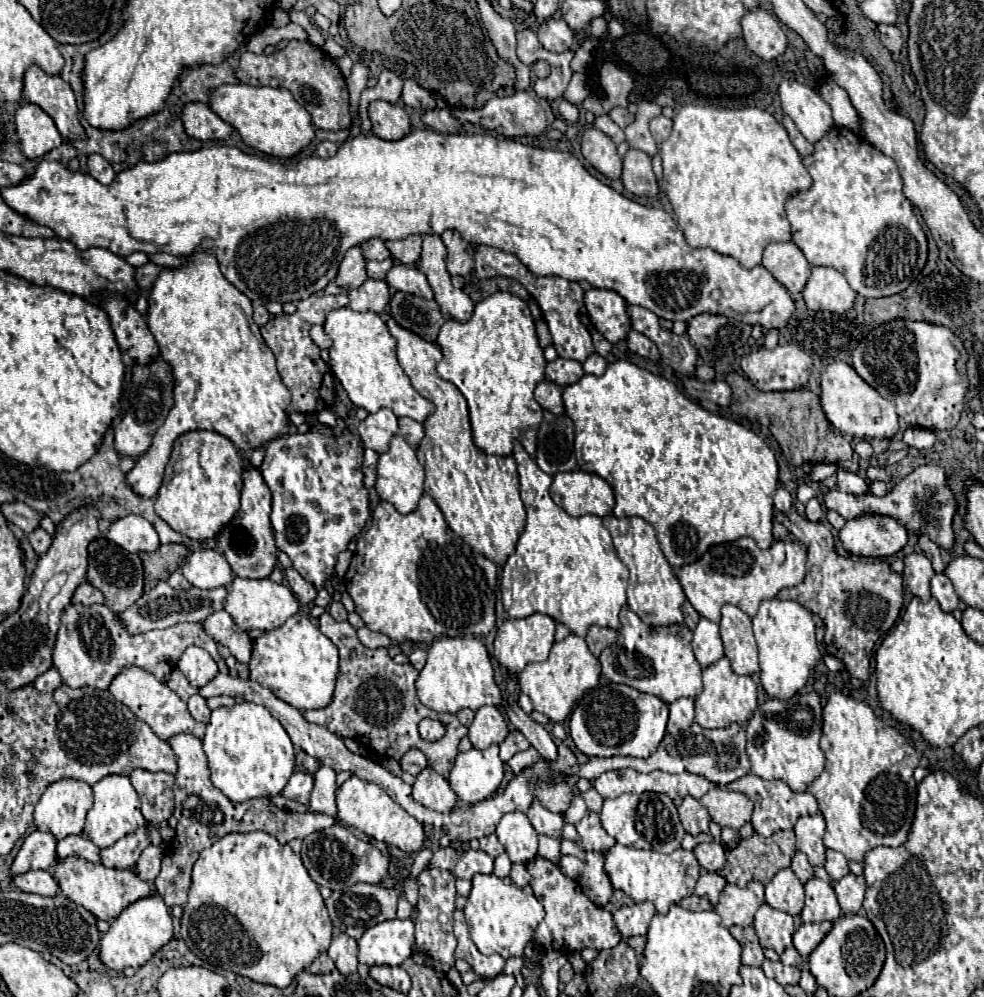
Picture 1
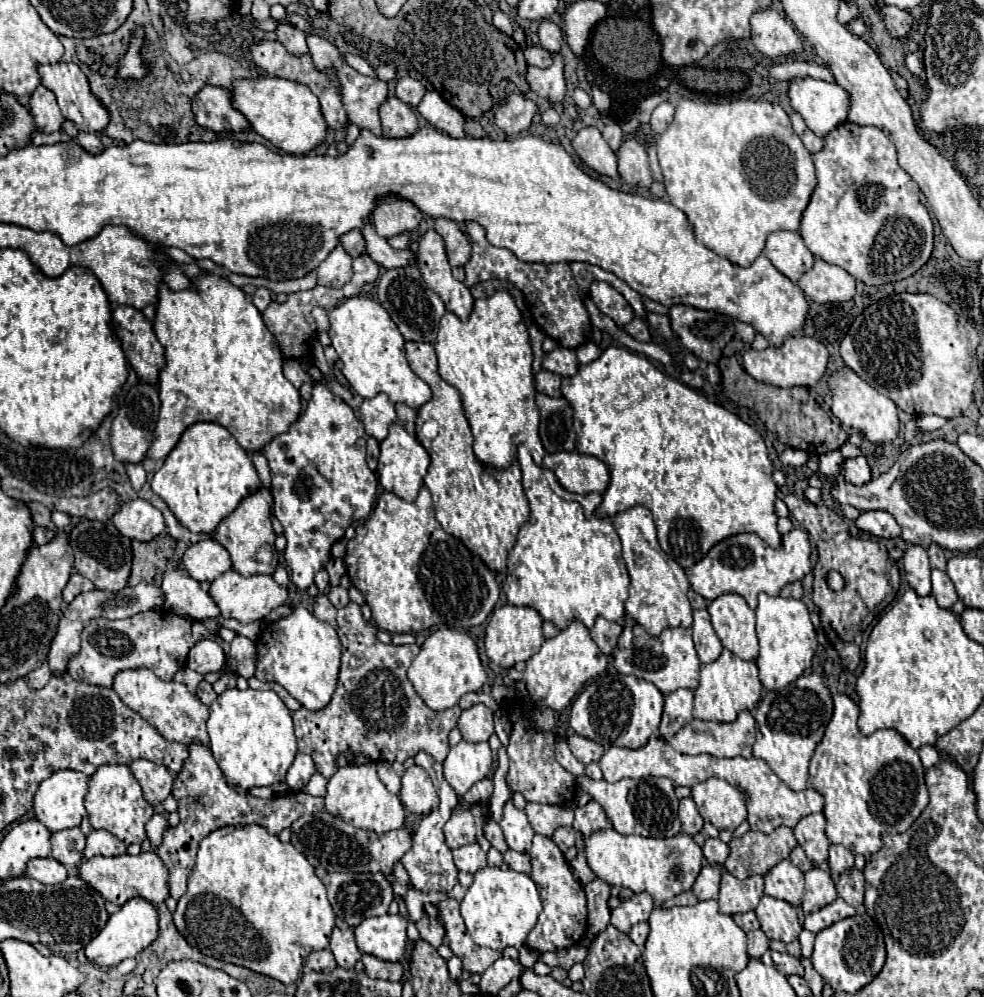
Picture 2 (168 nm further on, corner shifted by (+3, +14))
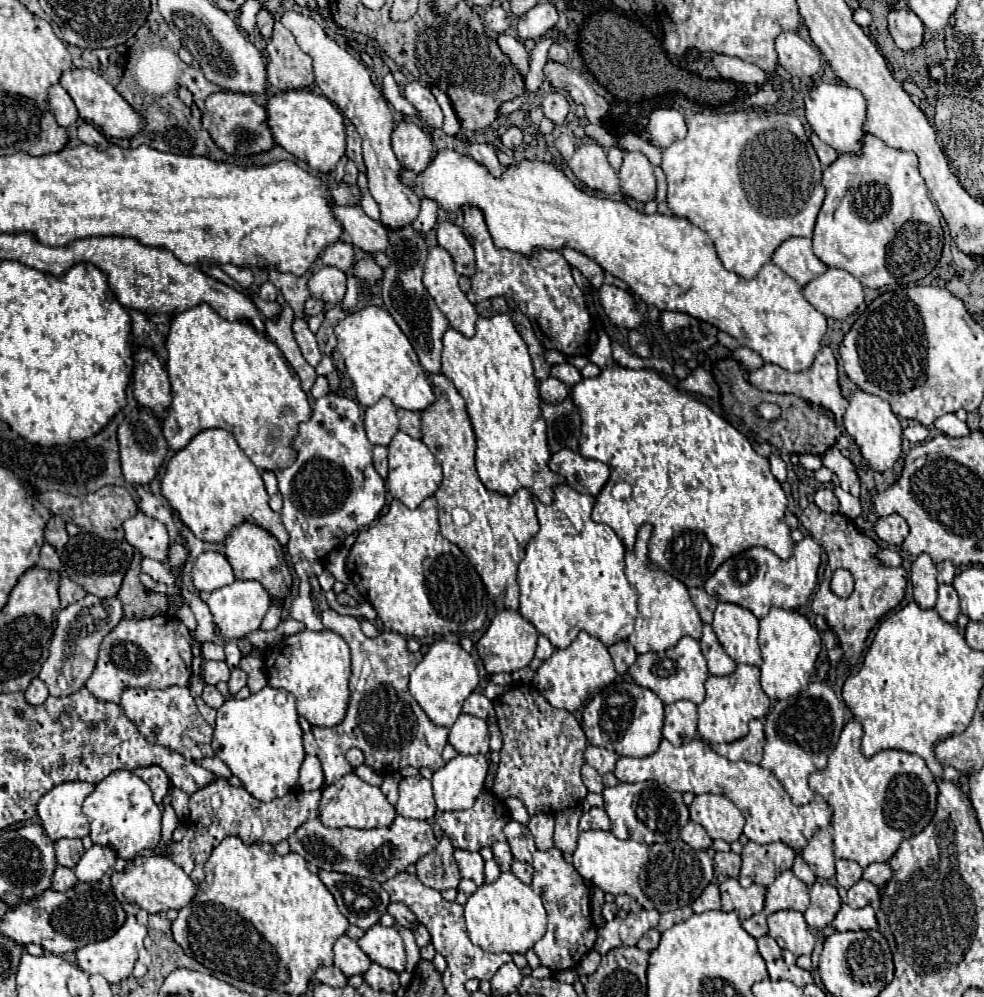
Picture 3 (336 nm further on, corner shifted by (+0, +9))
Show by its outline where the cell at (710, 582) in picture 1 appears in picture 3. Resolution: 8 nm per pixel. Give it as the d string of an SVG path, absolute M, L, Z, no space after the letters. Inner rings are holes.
M804 536L800 542L794 544L794 554L788 560L780 560L774 552L756 546L722 562L720 568L706 580L704 590L720 602L732 602L744 606L756 618L762 618L768 614L772 606L798 610L802 604L806 604L812 590L816 588L818 566L820 566L820 546L810 536Z

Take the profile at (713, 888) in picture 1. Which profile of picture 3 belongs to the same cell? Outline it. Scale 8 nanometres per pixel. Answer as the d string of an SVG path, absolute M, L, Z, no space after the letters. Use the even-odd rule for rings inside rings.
M710 882L704 892L694 900L692 904L692 910L694 912L706 912L706 910L718 910L720 908L720 890L718 890L718 884L716 882Z

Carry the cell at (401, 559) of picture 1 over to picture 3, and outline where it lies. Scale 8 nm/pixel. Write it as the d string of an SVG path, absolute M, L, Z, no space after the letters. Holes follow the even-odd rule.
M434 496L426 498L416 510L392 500L388 514L378 516L368 528L360 530L348 554L346 572L356 590L376 610L384 630L424 638L448 632L476 632L486 622L488 592L464 552L440 534Z

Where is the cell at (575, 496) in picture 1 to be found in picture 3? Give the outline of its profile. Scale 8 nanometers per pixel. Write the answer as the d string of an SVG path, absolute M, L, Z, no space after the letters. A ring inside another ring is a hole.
M560 450L552 454L548 466L566 478L566 484L572 486L580 494L592 494L598 496L604 484L608 482L610 468L604 462L582 458L578 452L572 450Z

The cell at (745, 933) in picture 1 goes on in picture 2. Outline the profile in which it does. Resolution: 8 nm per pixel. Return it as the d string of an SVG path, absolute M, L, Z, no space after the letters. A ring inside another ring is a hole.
M753 911L743 913L743 915L735 915L733 919L735 919L735 923L737 923L737 925L739 925L743 931L759 929L759 921L757 921L757 917L755 917L755 913L753 913Z

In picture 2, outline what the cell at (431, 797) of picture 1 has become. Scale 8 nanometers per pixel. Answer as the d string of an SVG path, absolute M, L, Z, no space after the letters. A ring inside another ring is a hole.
M413 765L401 777L399 799L405 811L413 815L427 815L437 807L437 789L425 769Z

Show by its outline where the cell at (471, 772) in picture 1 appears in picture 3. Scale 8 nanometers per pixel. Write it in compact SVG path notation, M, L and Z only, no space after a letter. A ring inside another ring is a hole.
M458 754L432 776L434 798L440 812L466 810L484 788L488 758L484 754Z

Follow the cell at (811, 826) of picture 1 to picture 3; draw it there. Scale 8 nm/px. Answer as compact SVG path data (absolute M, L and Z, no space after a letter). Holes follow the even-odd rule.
M826 828L816 830L812 840L800 850L800 856L812 868L812 872L824 880L834 876L834 854L832 854L832 834Z

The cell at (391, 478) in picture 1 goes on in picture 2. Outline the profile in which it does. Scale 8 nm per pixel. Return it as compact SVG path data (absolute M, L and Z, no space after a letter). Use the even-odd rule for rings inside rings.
M393 423L389 427L389 435L385 441L381 441L381 455L379 455L379 483L383 485L385 491L395 493L397 497L405 499L405 501L413 501L419 493L419 489L423 487L423 479L427 475L427 467L429 467L431 459L429 453L425 451L425 447L417 441L415 435L409 435L401 423Z

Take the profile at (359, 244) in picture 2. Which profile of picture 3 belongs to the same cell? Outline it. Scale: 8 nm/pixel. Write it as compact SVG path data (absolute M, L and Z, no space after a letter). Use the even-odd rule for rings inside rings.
M334 242L324 250L320 260L322 260L322 264L336 266L346 272L348 268L354 266L354 246L348 242Z

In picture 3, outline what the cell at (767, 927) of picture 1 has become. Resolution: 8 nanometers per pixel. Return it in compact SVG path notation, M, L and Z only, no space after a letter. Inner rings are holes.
M778 910L766 918L768 922L768 936L772 936L780 948L790 950L792 954L810 954L816 936L808 930L804 916L796 910Z

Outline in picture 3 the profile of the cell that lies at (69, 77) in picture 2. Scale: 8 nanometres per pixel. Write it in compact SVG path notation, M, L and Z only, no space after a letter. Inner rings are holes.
M72 68L60 76L60 84L74 100L74 104L78 108L78 116L84 122L96 126L106 138L132 138L142 130L144 120L134 112L134 108L128 106L128 102L100 74L96 74L92 70Z

